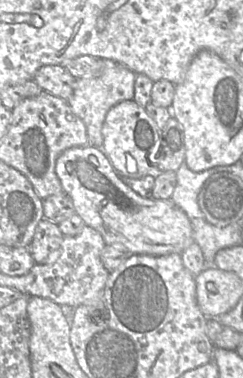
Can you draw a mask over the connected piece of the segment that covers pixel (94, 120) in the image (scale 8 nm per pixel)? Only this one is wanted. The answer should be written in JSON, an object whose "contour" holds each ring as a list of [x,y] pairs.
{"contour":[[[103,59],[102,71],[99,76],[77,79],[74,92],[67,100],[67,103],[72,111],[84,122],[90,145],[102,148],[102,126],[106,114],[117,103],[133,99],[135,79],[135,72],[111,59]]]}

